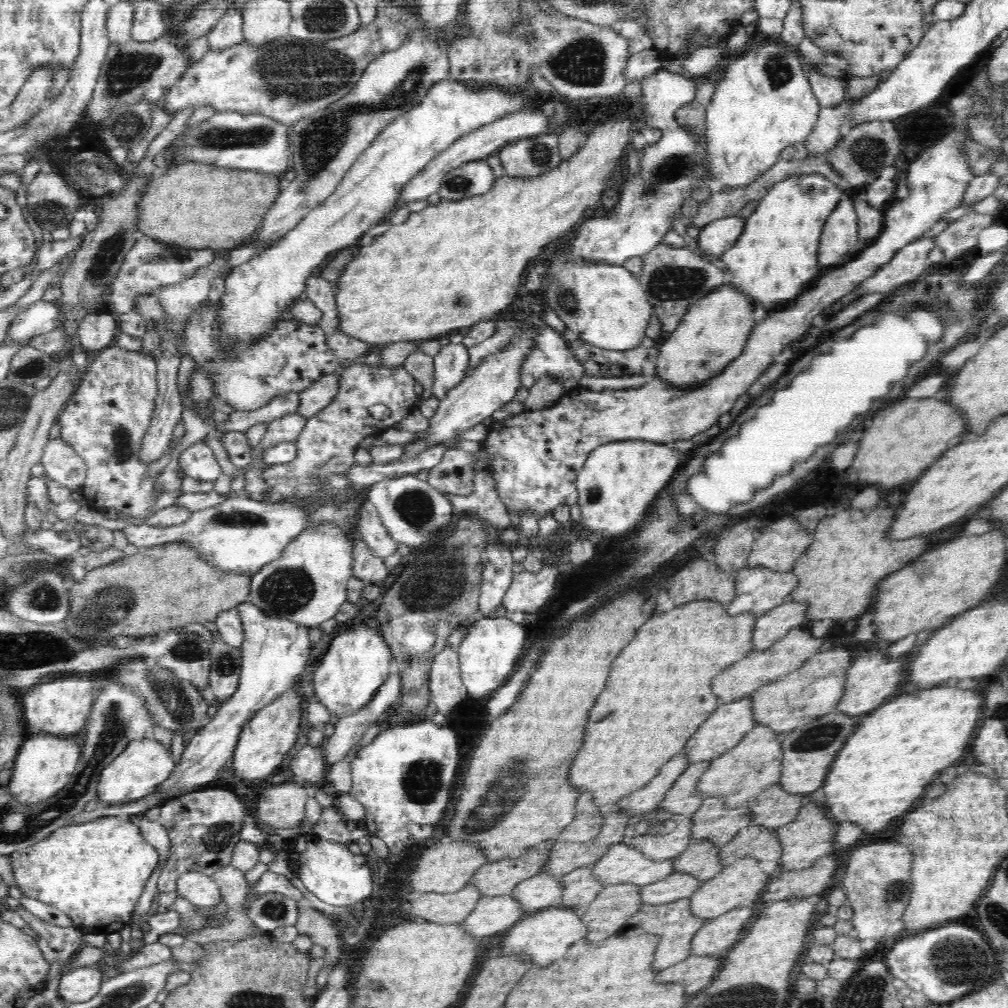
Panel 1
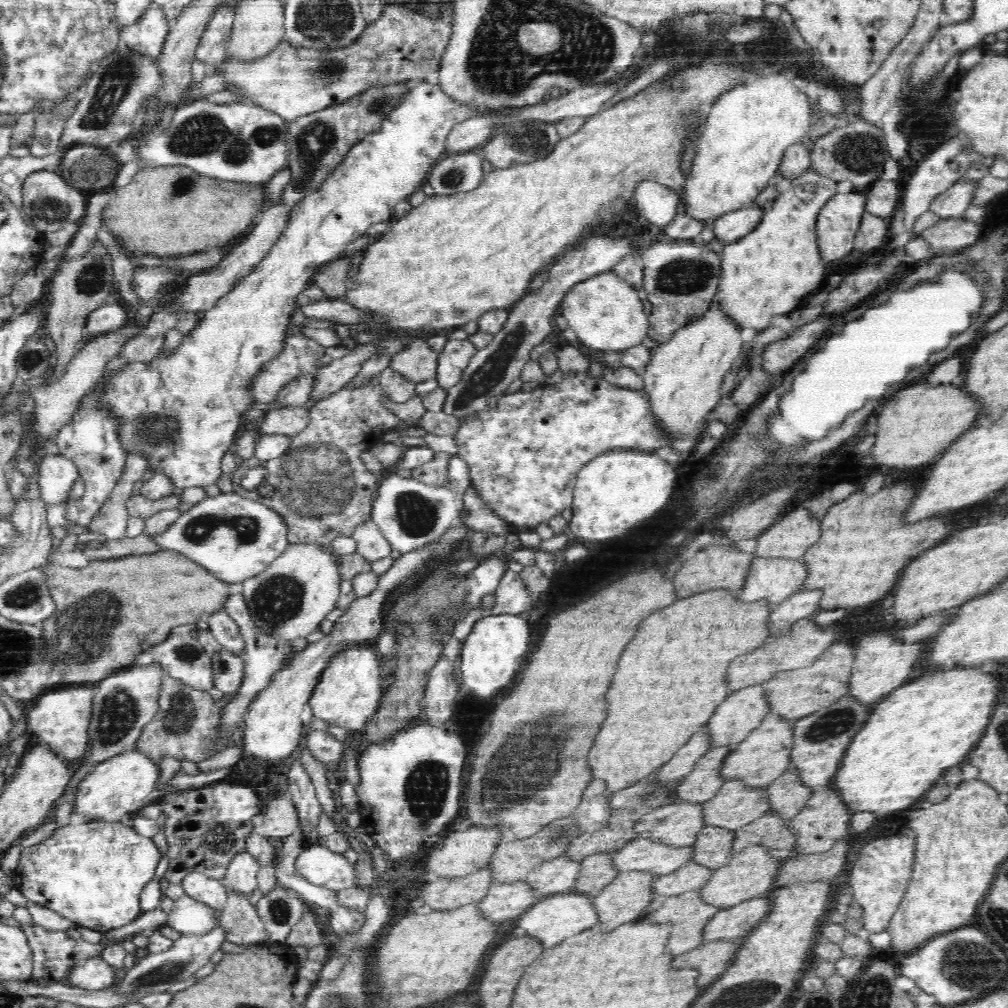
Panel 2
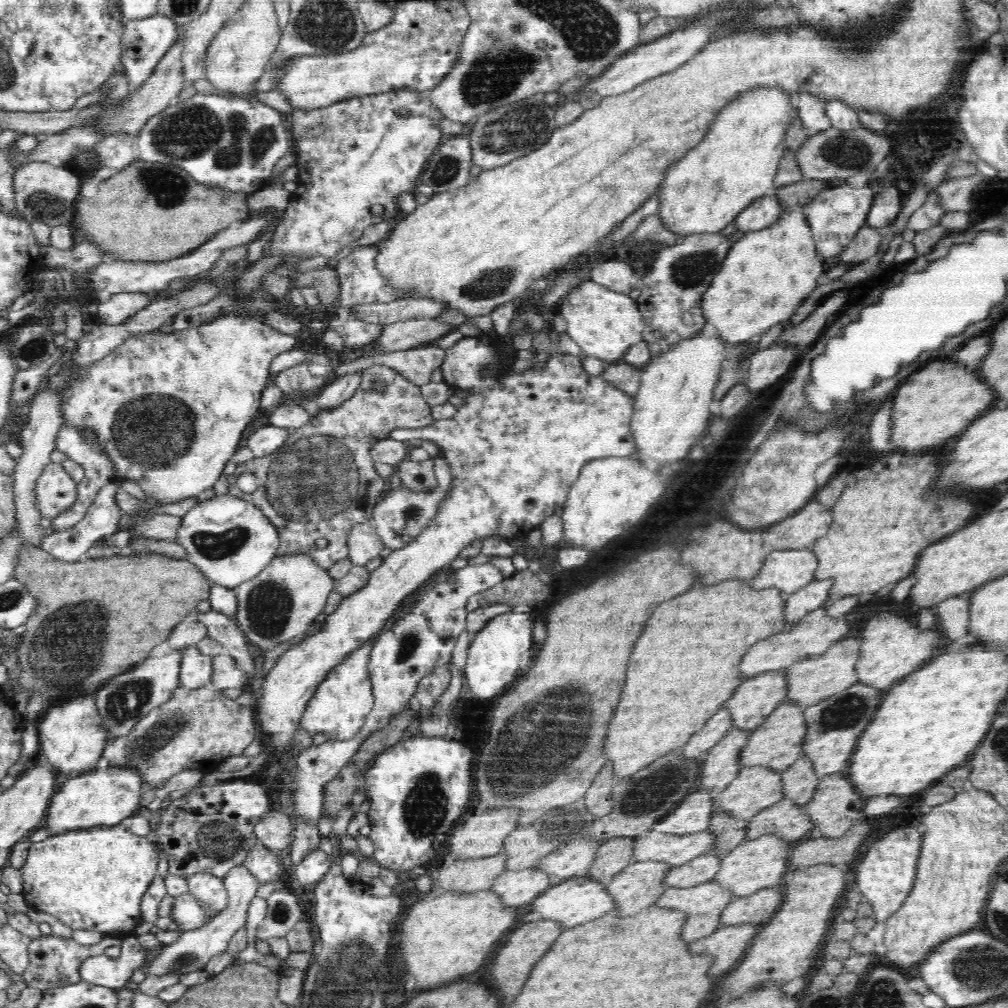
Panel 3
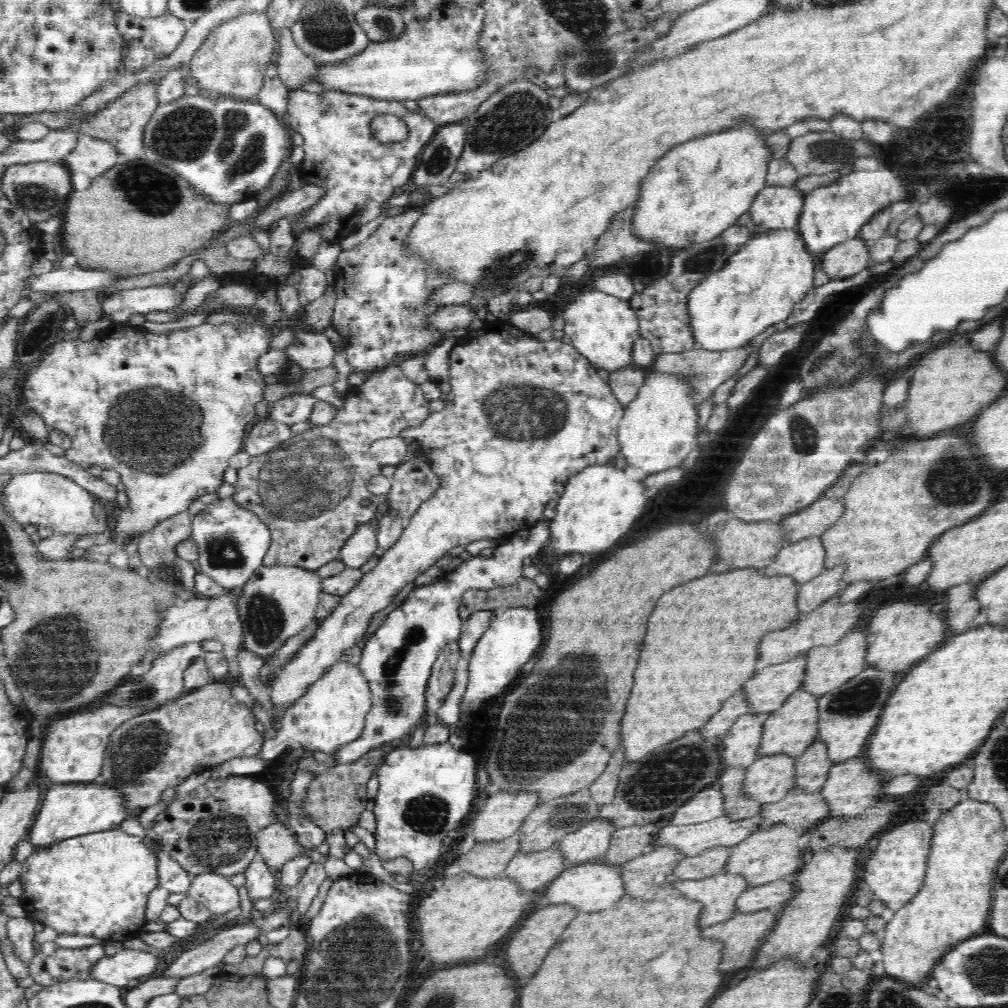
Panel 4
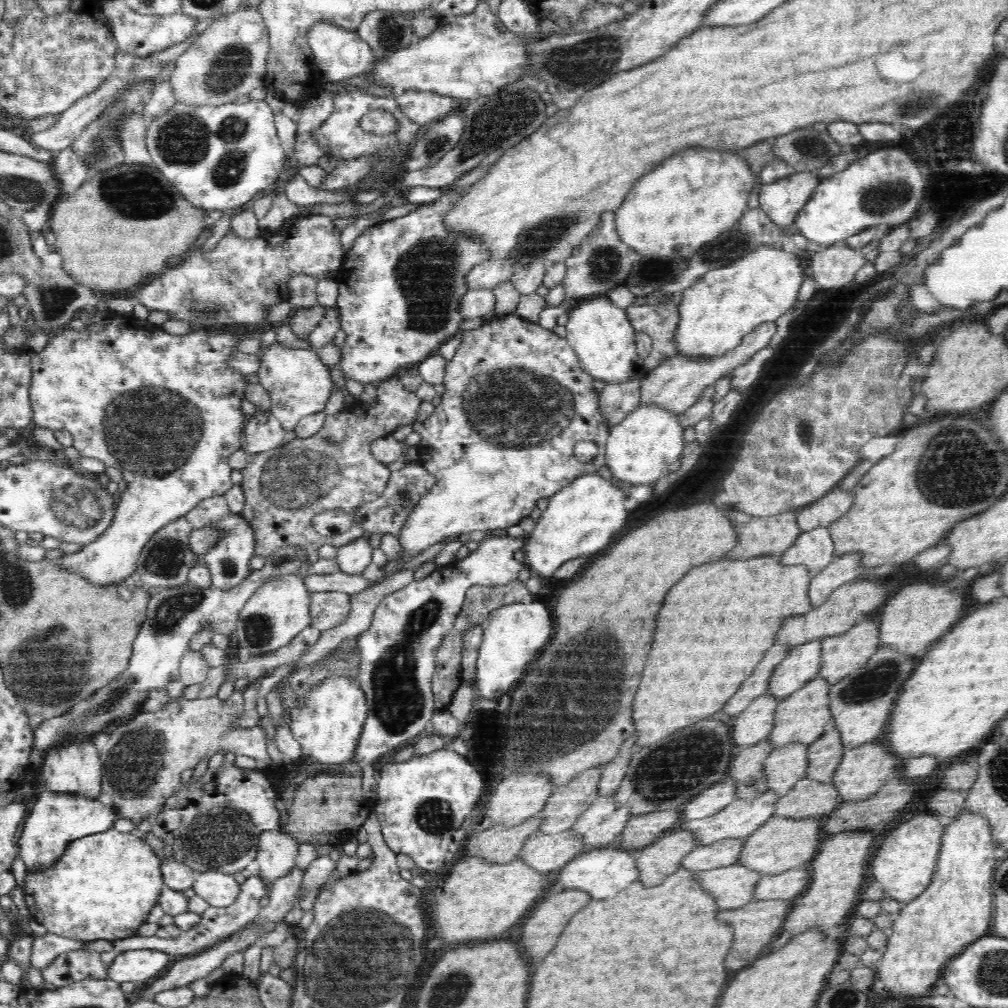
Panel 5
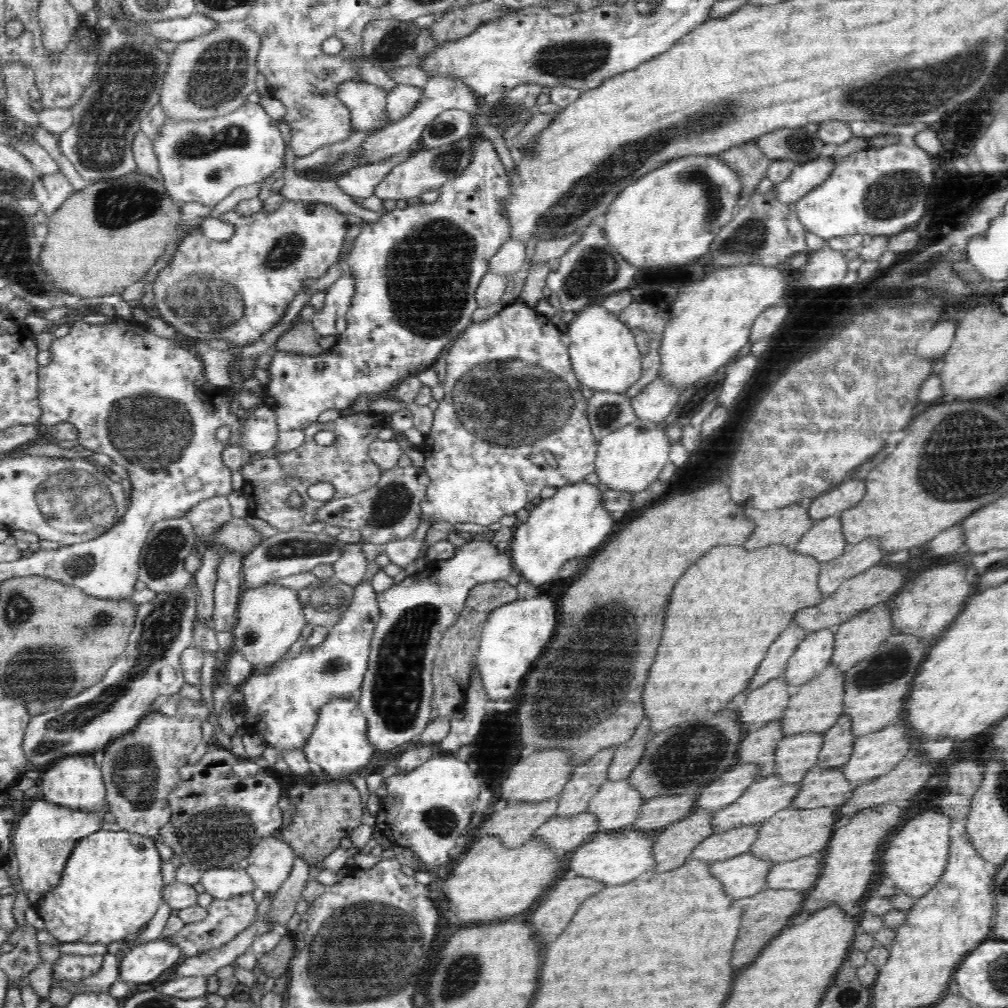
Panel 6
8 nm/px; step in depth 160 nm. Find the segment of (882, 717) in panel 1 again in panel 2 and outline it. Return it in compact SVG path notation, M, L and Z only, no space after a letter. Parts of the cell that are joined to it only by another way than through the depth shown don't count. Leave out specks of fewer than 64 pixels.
M954 668L948 672L934 672L920 676L912 684L904 684L893 690L874 708L872 716L864 728L851 740L848 750L841 759L832 784L841 800L852 812L876 812L886 816L894 810L908 808L916 802L934 782L944 774L946 768L958 766L966 760L976 740L986 730L990 714L994 710L994 700L998 698L998 678L994 674L980 674L978 668Z

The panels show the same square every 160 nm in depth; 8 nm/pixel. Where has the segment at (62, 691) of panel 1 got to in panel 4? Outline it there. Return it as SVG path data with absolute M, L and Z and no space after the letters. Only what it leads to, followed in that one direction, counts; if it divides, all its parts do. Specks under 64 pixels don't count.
M94 704L84 706L84 710L78 710L58 722L52 722L44 734L46 740L41 744L38 762L42 774L46 774L52 782L58 784L99 781L109 738L112 732L128 719L127 705L118 708Z

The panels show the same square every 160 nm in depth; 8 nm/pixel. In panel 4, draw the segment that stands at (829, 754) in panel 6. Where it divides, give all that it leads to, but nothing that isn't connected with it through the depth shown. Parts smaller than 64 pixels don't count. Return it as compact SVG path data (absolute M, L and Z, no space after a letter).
M815 741L795 760L795 786L810 793L819 792L832 766L827 746Z

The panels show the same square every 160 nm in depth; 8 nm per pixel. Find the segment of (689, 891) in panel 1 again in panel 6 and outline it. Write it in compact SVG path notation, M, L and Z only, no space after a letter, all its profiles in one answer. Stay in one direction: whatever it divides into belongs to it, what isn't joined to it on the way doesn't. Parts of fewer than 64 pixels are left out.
M748 824L726 832L714 833L691 853L692 859L712 864L748 853L757 839L760 827L760 824Z

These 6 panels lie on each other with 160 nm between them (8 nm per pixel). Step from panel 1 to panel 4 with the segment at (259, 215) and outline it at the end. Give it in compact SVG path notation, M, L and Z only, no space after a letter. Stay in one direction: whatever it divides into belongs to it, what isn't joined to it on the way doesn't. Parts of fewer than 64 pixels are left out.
M145 156L116 164L111 170L92 181L83 191L73 191L68 196L63 215L60 249L68 247L78 259L82 269L102 270L118 275L118 278L148 272L160 272L175 266L184 256L190 256L230 225L230 205L214 203L204 193L190 187L190 183L178 176L169 166L148 160Z

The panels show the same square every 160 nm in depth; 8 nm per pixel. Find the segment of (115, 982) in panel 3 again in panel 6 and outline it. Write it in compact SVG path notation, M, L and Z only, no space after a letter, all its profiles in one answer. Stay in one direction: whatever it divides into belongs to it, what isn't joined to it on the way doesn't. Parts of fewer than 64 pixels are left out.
M159 937L133 946L120 962L119 979L136 984L152 983L182 958L180 948Z

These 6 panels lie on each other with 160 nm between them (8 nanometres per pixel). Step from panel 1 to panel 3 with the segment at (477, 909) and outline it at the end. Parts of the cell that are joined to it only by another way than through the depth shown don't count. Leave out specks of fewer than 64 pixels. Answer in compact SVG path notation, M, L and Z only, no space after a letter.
M524 868L524 870L505 870L500 873L491 886L508 908L517 908L530 904L537 896L551 887L550 877L539 868Z

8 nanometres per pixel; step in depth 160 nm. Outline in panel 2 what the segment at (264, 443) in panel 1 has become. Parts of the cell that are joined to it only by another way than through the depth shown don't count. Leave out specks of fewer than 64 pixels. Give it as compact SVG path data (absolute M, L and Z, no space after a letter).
M285 407L270 410L265 414L261 429L264 435L294 437L308 426L309 410L303 407Z

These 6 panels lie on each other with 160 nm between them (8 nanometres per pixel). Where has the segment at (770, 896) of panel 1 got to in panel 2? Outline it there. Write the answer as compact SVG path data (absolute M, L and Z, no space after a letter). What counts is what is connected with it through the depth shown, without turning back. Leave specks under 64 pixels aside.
M838 840L834 847L827 852L819 854L803 855L802 857L790 854L787 860L782 861L775 880L775 888L788 887L792 884L832 881L846 864L846 852L848 844L846 840Z

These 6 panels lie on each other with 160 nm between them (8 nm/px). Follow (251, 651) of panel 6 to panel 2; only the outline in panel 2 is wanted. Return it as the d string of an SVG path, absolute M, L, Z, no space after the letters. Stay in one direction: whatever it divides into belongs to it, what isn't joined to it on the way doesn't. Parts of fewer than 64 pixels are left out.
M290 543L264 572L241 583L252 622L262 632L290 641L319 630L320 622L336 608L341 580L340 562L320 543Z

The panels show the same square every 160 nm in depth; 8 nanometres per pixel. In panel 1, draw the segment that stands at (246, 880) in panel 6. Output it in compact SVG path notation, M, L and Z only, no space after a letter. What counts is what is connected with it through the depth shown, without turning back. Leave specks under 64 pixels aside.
M196 871L185 872L178 878L177 892L179 897L196 907L215 907L222 902L221 891L211 875Z

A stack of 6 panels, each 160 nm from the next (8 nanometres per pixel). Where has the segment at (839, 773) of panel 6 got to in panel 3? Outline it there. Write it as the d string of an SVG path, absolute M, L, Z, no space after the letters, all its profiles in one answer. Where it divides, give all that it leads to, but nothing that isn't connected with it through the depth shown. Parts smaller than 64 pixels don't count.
M783 798L748 820L744 841L754 840L766 834L775 834L788 843L796 841L813 830L811 817L802 806Z

